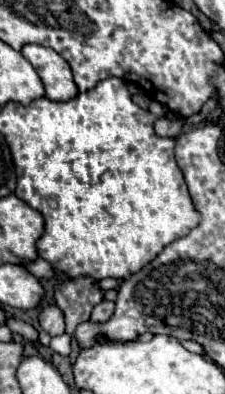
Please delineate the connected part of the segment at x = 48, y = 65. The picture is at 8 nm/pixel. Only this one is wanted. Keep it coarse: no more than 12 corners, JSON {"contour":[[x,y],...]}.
{"contour":[[25,45],[21,53],[39,73],[47,99],[77,95],[71,69],[57,51]]}

